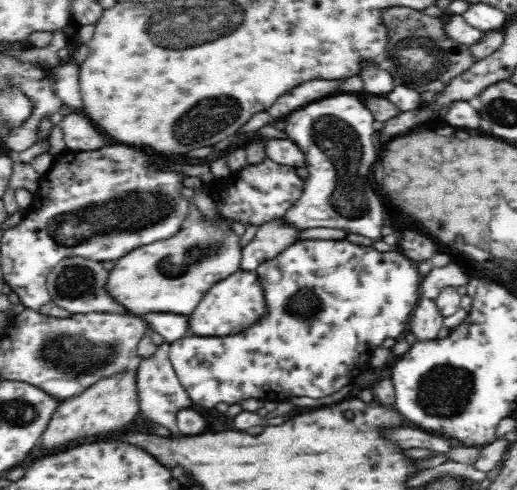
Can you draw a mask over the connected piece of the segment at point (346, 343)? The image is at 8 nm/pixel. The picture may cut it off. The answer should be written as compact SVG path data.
M347 239L298 241L288 245L288 248L285 248L284 252L277 254L272 260L264 261L254 273L258 275L258 281L260 281L262 291L264 291L264 301L266 301L266 312L264 312L264 316L258 322L253 323L238 333L221 337L189 335L174 340L174 342L170 343L170 348L168 348L168 358L172 363L172 368L174 368L183 388L187 391L190 399L192 399L194 406L201 411L217 408L220 402L229 406L230 404L238 404L238 402L250 398L259 401L264 400L264 402L268 402L268 400L284 402L288 398L294 398L292 394L310 396L310 398L324 398L324 396L330 396L332 392L338 392L340 388L344 388L346 384L350 384L356 376L362 376L368 370L368 368L362 368L362 366L366 366L366 362L370 362L370 354L378 346L382 346L382 342L386 338L398 340L398 336L400 336L401 332L404 332L404 328L406 328L406 324L408 324L415 306L422 297L420 280L422 276L412 266L410 259L404 256L402 252L400 254L396 250L392 252L379 252L370 245L358 246L358 244L352 243Z

